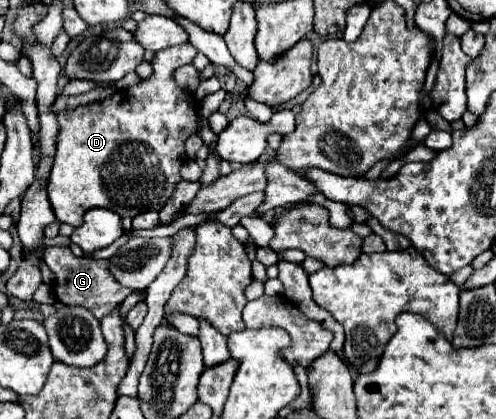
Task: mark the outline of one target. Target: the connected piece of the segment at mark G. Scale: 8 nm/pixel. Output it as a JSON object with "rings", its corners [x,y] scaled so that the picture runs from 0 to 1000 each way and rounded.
{"rings":[[[91,589],[87,594],[87,623],[103,637],[111,652],[111,709],[131,728],[167,728],[192,747],[192,757],[208,757],[224,747],[256,704],[264,704],[264,690],[252,690],[224,661],[216,642],[216,623],[192,623],[179,613],[151,613],[139,589]]]}

